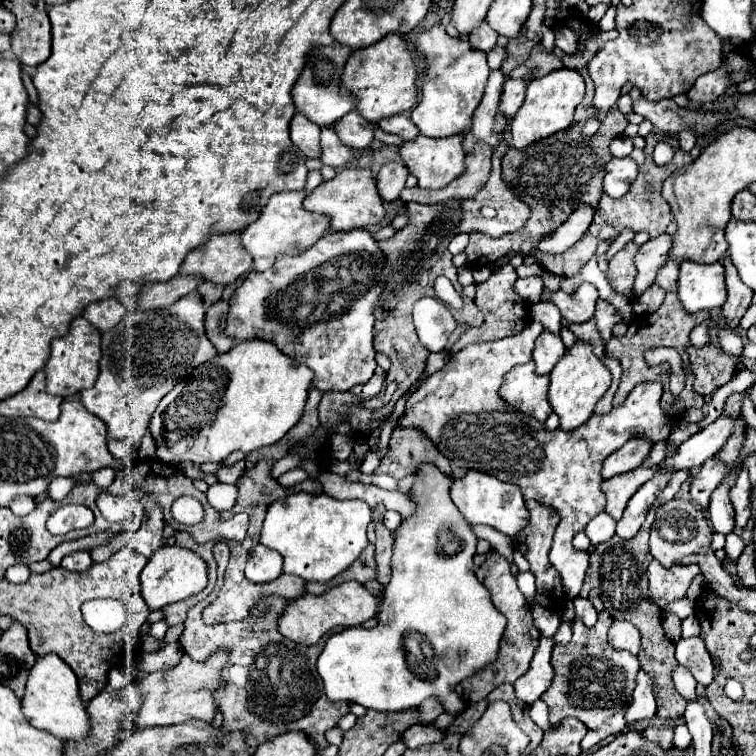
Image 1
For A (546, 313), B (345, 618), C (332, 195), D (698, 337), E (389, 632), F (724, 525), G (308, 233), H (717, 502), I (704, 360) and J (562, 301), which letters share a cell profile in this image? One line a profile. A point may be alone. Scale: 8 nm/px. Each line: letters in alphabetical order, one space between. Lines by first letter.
A
B
C
D
E
F H
G
I
J

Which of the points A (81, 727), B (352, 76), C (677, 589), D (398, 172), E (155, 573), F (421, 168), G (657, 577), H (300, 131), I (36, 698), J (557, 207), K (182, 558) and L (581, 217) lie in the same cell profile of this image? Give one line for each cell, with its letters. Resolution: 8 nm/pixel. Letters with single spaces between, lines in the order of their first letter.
A I
B
C G
D
E K
F
H
J
L

